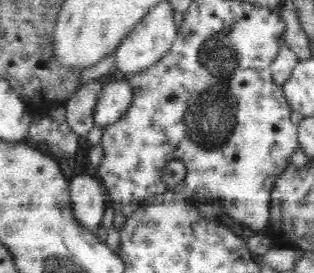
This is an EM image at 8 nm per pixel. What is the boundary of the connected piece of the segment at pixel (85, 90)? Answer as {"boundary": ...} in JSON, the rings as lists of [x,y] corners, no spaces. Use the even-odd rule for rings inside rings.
{"boundary":[[[102,79],[82,84],[64,104],[66,122],[78,137],[86,137],[94,125],[94,110],[98,95],[103,89]]]}

